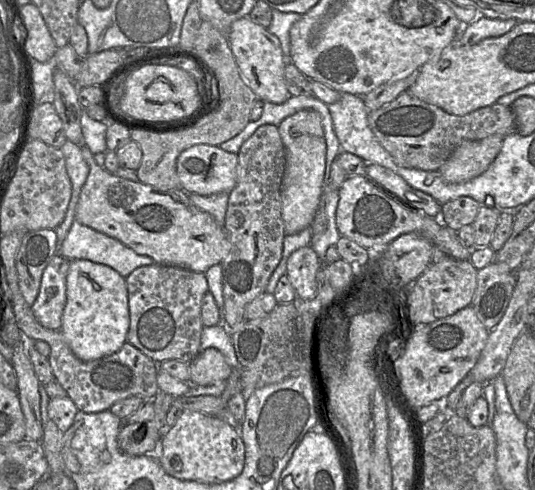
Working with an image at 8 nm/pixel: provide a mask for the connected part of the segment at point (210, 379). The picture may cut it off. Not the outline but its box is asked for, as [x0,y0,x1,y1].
[190,348,232,385]

